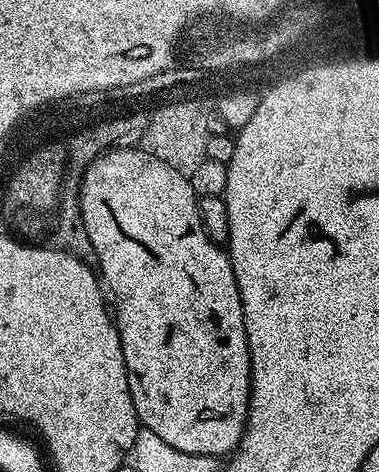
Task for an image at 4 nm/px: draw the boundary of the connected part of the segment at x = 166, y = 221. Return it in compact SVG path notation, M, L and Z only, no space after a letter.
M108 149L86 168L81 178L82 218L83 222L89 222L89 234L93 234L93 242L97 242L97 254L101 254L101 266L105 266L104 285L111 298L111 293L113 293L113 298L117 301L115 325L117 331L121 333L123 360L127 368L127 384L131 388L131 400L135 404L138 423L155 432L158 438L166 444L171 444L171 447L177 448L179 452L229 456L241 445L245 423L249 421L249 389L251 388L249 345L243 320L243 304L233 266L229 263L228 253L207 236L203 228L203 220L199 220L197 199L192 181L181 182L181 178L177 178L173 170L161 166L161 162L153 162L153 156L141 150Z

